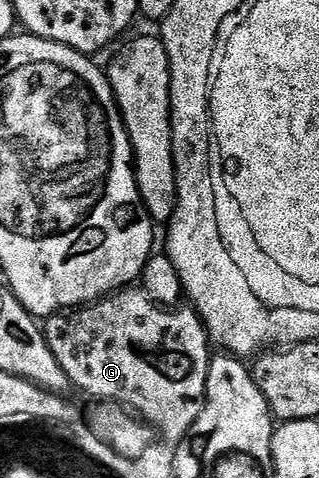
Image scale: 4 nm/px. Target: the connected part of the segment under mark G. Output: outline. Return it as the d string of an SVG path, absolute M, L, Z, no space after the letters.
M124 287L83 307L57 311L43 322L42 328L58 367L62 367L73 386L96 397L92 399L115 399L171 443L179 443L191 432L204 406L210 360L208 332L195 309L157 305L139 288Z

